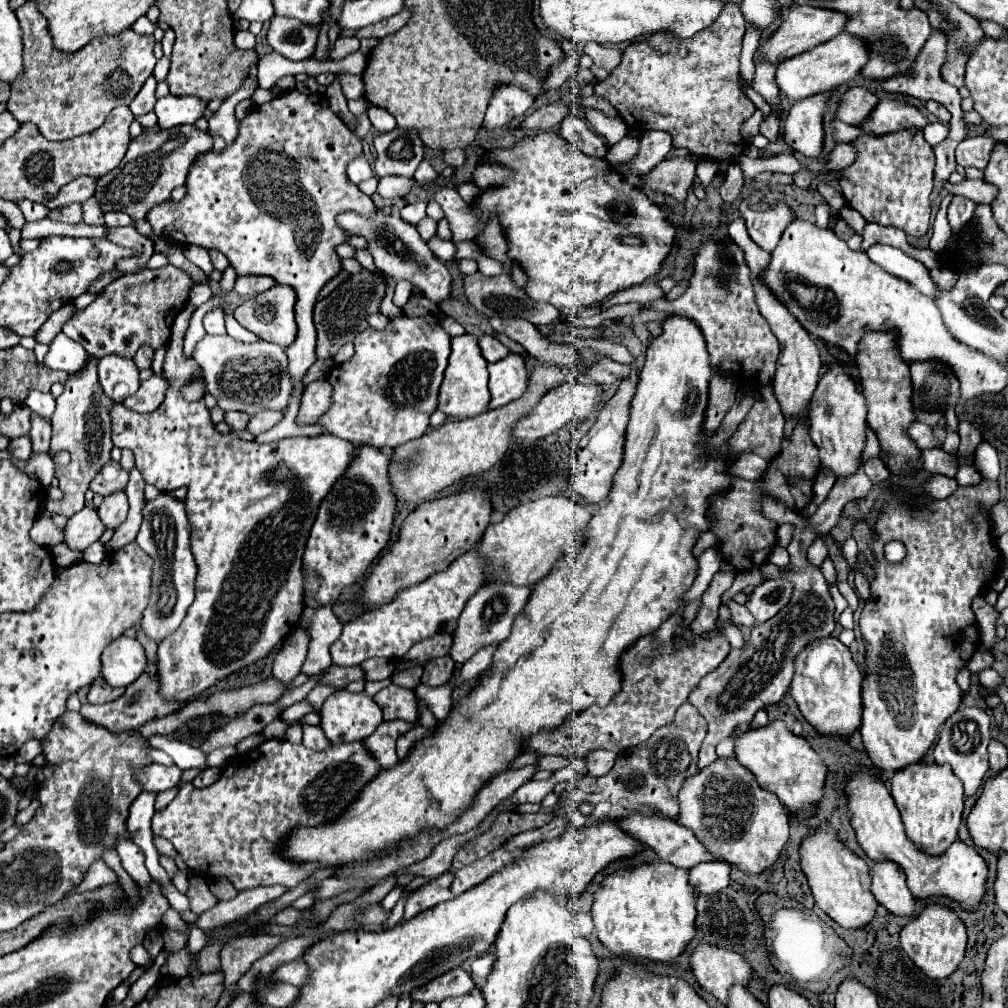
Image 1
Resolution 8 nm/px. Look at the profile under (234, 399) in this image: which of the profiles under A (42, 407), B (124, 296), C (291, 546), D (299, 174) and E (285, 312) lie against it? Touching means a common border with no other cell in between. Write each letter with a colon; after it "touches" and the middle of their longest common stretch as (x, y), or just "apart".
A: apart
B: apart
C: touches (196, 362)
D: touches (288, 370)
E: touches (272, 342)

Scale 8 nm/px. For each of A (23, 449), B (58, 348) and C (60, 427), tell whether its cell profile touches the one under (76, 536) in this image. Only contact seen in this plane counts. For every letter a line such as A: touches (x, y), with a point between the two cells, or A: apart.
A: apart
B: apart
C: touches (76, 512)

